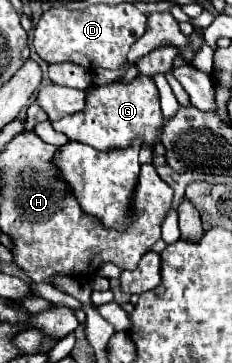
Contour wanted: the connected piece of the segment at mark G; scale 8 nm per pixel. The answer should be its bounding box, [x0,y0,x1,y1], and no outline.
[52,76,162,150]

